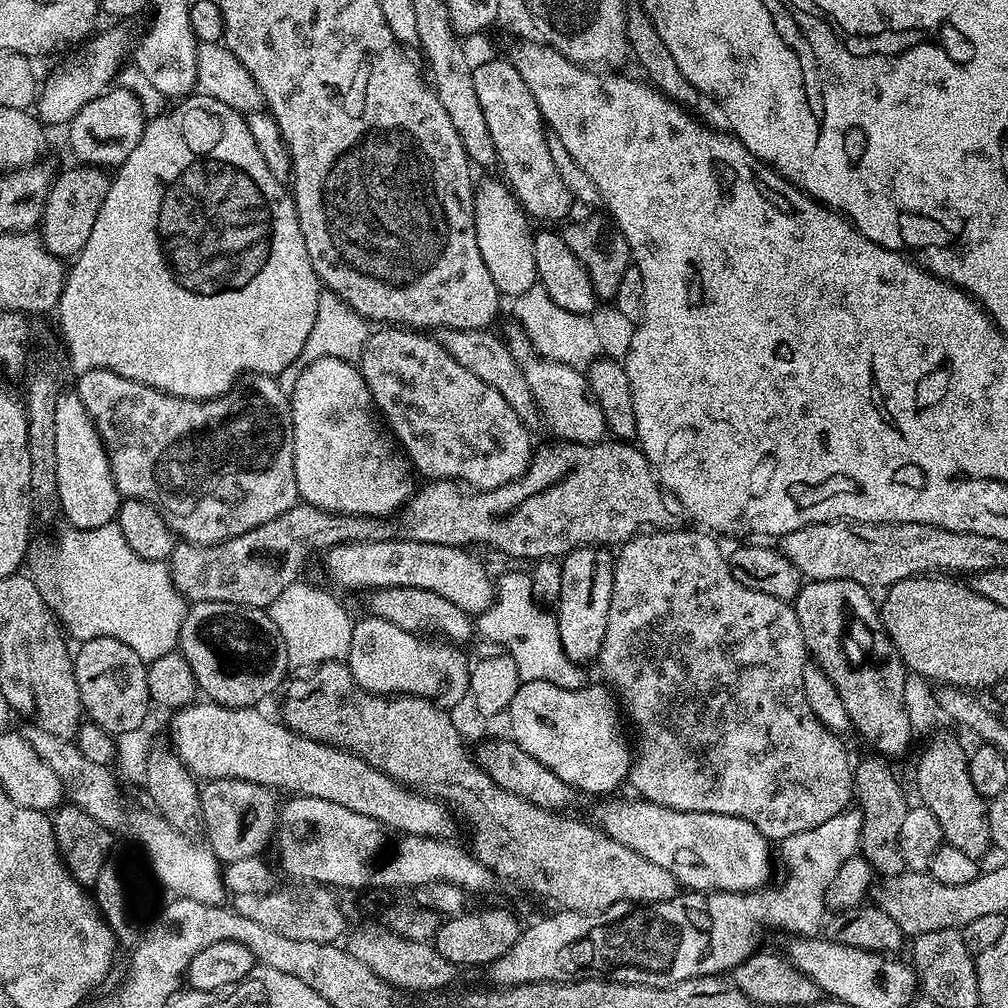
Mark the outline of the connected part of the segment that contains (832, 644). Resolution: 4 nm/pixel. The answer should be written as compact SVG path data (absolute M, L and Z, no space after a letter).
M808 580L796 595L794 607L798 622L802 626L804 644L811 657L826 670L830 682L838 689L846 706L849 725L858 735L869 740L877 753L885 757L900 756L908 748L914 729L906 712L903 698L903 684L906 675L904 660L900 657L892 640L884 630L880 620L877 601L872 601L873 593L864 585L853 580Z

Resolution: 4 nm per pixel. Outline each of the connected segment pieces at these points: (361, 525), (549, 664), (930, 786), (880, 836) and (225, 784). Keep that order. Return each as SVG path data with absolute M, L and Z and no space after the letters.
M605 438L599 444L555 443L549 448L537 447L519 480L512 480L497 488L465 490L455 480L429 479L421 488L419 485L413 491L408 503L395 518L385 518L380 514L359 516L327 512L313 504L298 502L290 510L278 514L278 518L262 526L254 526L254 530L246 530L246 534L238 534L229 540L217 544L178 542L166 561L172 581L185 601L192 604L234 602L251 608L267 609L282 590L301 579L300 571L311 552L324 554L336 544L370 544L373 540L397 538L413 540L416 544L441 544L455 548L489 544L516 560L535 562L563 558L575 548L585 546L619 546L645 530L673 527L672 512L668 509L669 497L652 471L652 463L635 443L615 438Z
M506 573L497 579L494 596L491 606L479 613L476 628L479 635L481 632L486 639L506 646L505 651L518 666L521 681L548 681L563 689L585 687L588 678L581 669L583 667L566 654L555 615L549 609L544 610L533 594L531 573Z
M940 732L924 748L920 765L916 768L916 788L920 791L919 803L938 818L945 841L958 846L970 858L979 861L993 847L988 817L989 801L970 782L969 753L948 732Z
M871 754L864 761L857 763L854 768L854 796L860 805L859 811L864 817L864 828L860 832L859 851L870 862L873 873L877 877L887 878L897 876L905 871L906 865L902 858L900 835L902 822L910 807L908 796L891 768L889 761L883 755Z
M210 780L200 789L200 809L204 819L203 831L208 832L206 843L216 854L217 860L224 864L238 862L238 858L250 858L259 856L265 850L267 844L273 843L278 827L278 800L277 793L271 788L258 782L246 782L245 780Z

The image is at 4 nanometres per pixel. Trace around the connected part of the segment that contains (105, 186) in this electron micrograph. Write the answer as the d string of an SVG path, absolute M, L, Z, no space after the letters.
M81 163L76 168L68 168L57 175L48 188L48 197L44 199L44 209L40 211L38 235L50 254L61 258L75 258L86 246L90 230L94 230L94 218L106 202L106 194L112 181L103 167L93 167Z

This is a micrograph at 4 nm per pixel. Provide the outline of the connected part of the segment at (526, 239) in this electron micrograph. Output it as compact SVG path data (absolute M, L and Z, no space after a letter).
M503 179L484 180L474 188L474 230L478 234L478 250L482 250L482 262L486 262L486 270L490 270L490 278L494 278L494 286L505 297L515 298L530 290L538 281L536 279L536 263L534 262L534 228L531 228L530 217L521 206L512 189Z

